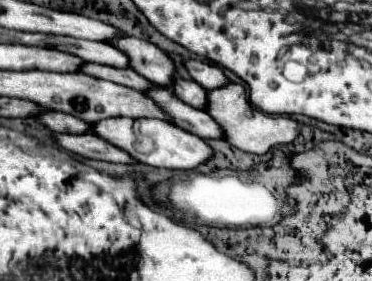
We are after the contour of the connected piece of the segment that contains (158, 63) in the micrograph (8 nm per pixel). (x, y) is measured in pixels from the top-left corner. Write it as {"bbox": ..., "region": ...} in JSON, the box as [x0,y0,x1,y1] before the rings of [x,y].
{"bbox":[110,37,176,87],"region":[[[136,37],[116,39],[116,43],[110,45],[120,47],[120,51],[124,49],[124,53],[130,57],[130,67],[134,67],[146,79],[152,79],[162,87],[170,87],[174,83],[176,77],[174,61],[160,47],[154,47],[152,43]]]}

